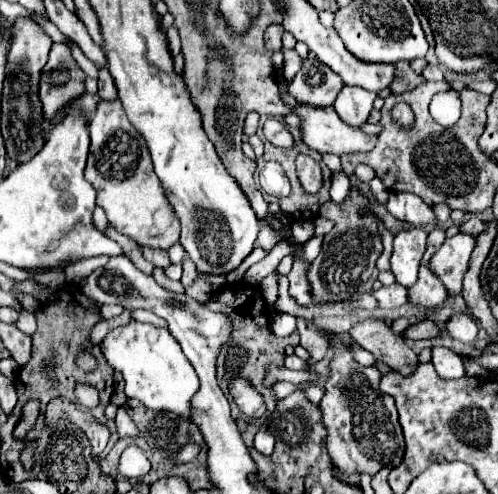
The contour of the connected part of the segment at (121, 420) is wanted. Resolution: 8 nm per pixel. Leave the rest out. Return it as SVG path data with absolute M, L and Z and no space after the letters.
M120 406L120 408L118 408L118 414L116 414L118 434L120 434L120 438L124 438L124 436L136 436L136 426L134 426L132 418L128 416L128 412L124 412L124 410L126 410L126 408Z

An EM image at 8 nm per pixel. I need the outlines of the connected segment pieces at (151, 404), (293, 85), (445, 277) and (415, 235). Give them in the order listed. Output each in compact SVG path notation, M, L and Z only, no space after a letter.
M132 320L128 326L112 330L102 340L102 352L114 366L114 370L120 370L124 374L128 398L138 398L150 410L170 412L180 420L192 422L192 398L200 388L198 376L168 328Z
M306 58L300 72L288 84L290 96L294 96L298 102L310 102L314 106L334 104L342 88L342 78L316 58Z
M458 232L452 238L446 238L430 260L432 272L440 276L450 294L458 294L462 290L462 278L468 272L468 262L472 250L476 248L476 238L476 234Z
M410 228L394 236L394 252L390 258L396 282L410 288L418 280L418 266L426 252L428 234L422 228Z

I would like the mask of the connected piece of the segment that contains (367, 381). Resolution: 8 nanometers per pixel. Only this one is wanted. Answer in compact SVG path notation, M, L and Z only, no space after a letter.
M340 348L334 356L334 360L330 362L330 378L326 382L326 394L320 400L318 408L322 412L322 424L328 430L328 454L334 466L340 466L340 470L344 474L378 474L382 468L396 468L402 464L404 458L404 436L402 436L402 428L398 422L398 414L396 414L396 406L394 400L384 394L378 388L380 382L380 372L374 368L364 368L360 364L356 364L348 352L348 348Z

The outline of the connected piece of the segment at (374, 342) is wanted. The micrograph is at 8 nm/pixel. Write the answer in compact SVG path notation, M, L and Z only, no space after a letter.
M364 320L354 324L350 336L370 354L376 356L378 362L390 366L402 376L412 376L418 368L416 354L406 346L400 334L392 334L390 326L382 320Z

